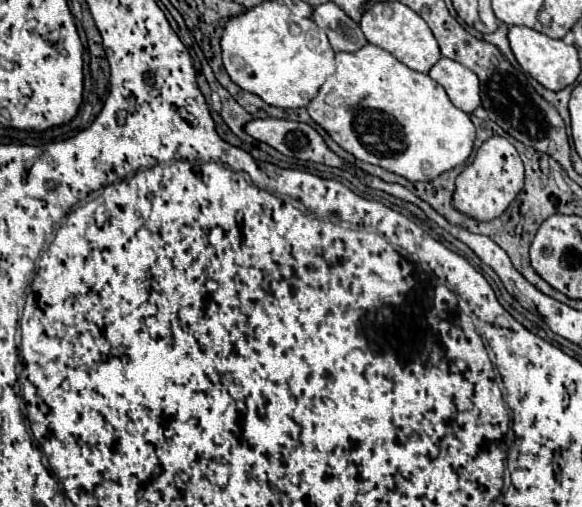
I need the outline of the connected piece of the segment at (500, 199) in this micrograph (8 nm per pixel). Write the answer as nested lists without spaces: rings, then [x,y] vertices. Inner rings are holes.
[[[493,136],[482,143],[474,161],[456,177],[454,205],[462,213],[466,213],[478,221],[490,221],[490,219],[500,217],[506,211],[512,203],[512,199],[520,193],[523,186],[524,165],[518,151],[505,137]],[[498,187],[502,187],[502,189],[498,191]]]

